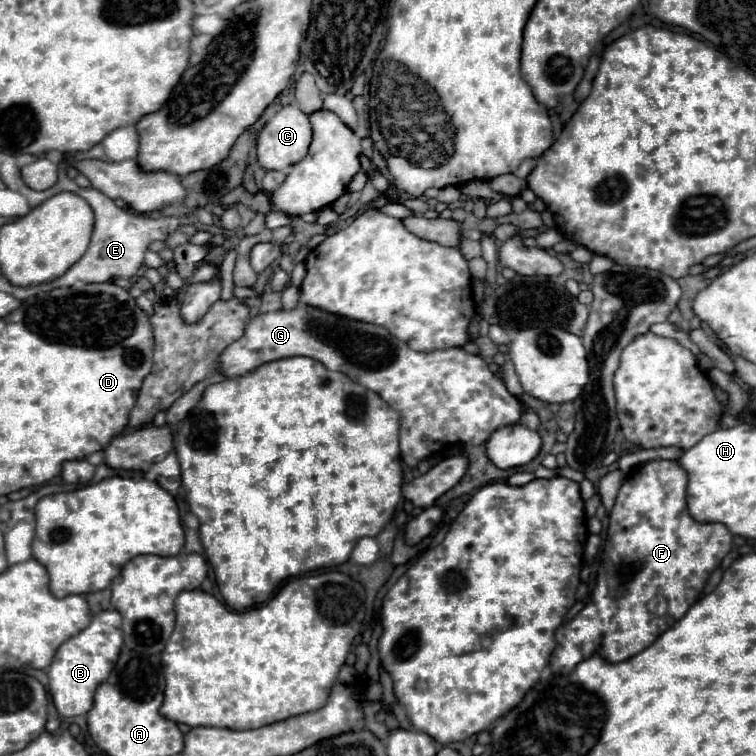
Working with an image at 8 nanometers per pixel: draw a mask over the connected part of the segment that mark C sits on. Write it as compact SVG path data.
M285 105L267 125L261 129L257 137L257 161L267 171L283 171L307 155L311 143L311 123L309 117L297 105Z

